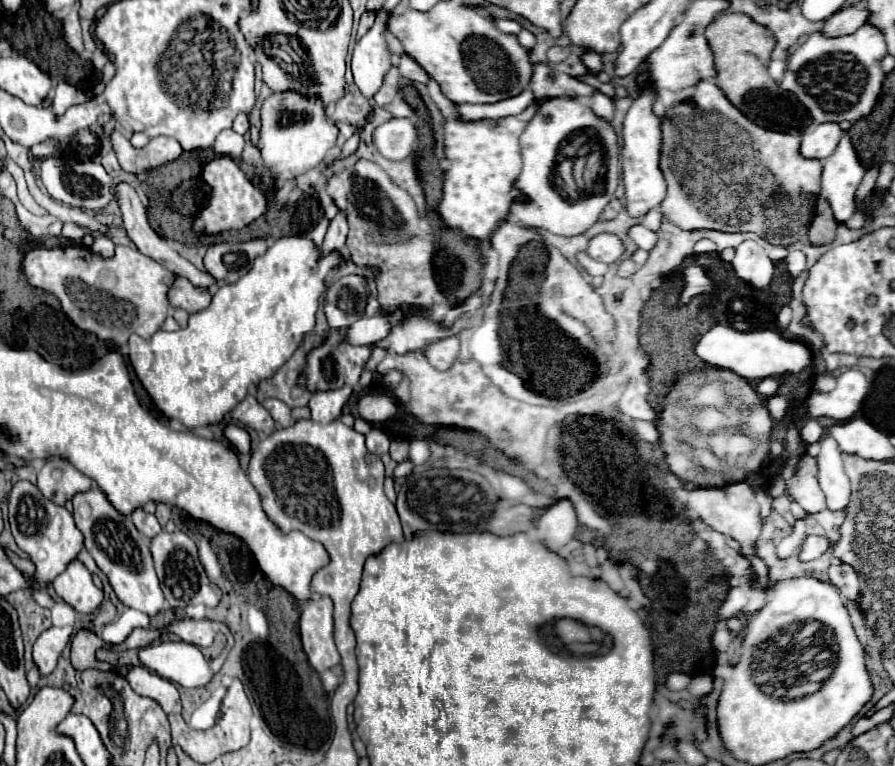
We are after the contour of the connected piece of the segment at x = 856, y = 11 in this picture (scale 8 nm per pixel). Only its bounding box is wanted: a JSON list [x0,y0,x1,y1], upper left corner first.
[822,5,866,37]

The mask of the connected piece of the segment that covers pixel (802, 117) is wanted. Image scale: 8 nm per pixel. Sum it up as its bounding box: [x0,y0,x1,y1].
[704,13,810,133]

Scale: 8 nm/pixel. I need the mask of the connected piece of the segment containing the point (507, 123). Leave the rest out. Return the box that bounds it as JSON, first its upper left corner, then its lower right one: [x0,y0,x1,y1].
[428,79,540,241]

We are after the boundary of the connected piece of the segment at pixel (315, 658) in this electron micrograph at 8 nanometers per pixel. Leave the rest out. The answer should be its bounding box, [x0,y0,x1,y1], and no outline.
[300,597,340,673]

